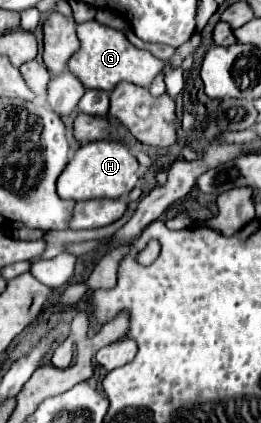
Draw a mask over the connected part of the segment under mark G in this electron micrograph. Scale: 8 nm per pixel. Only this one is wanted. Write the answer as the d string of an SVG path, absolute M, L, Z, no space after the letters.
M86 21L76 27L78 39L82 43L80 51L74 53L68 61L68 69L82 81L86 89L102 89L112 91L120 81L128 81L140 87L150 87L152 79L160 73L162 61L158 61L152 53L136 49L120 31L100 25L98 21Z

